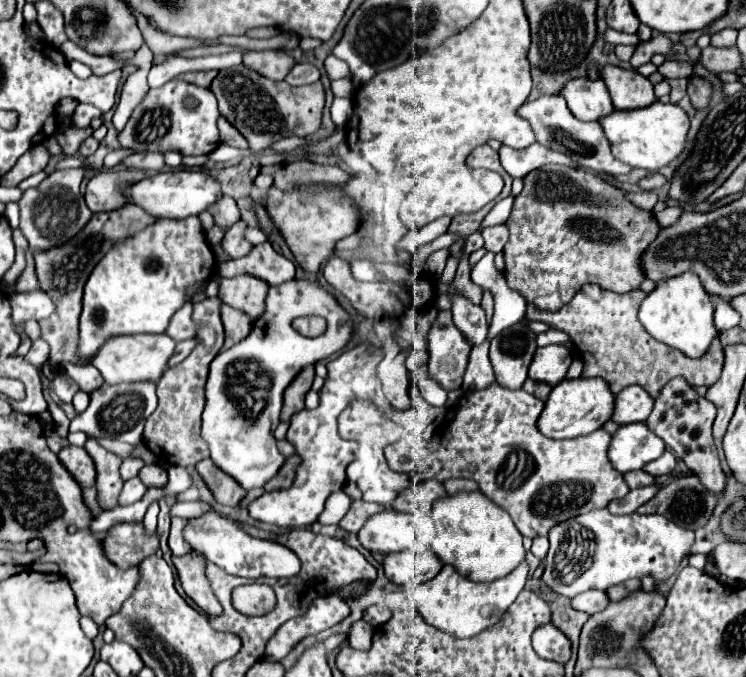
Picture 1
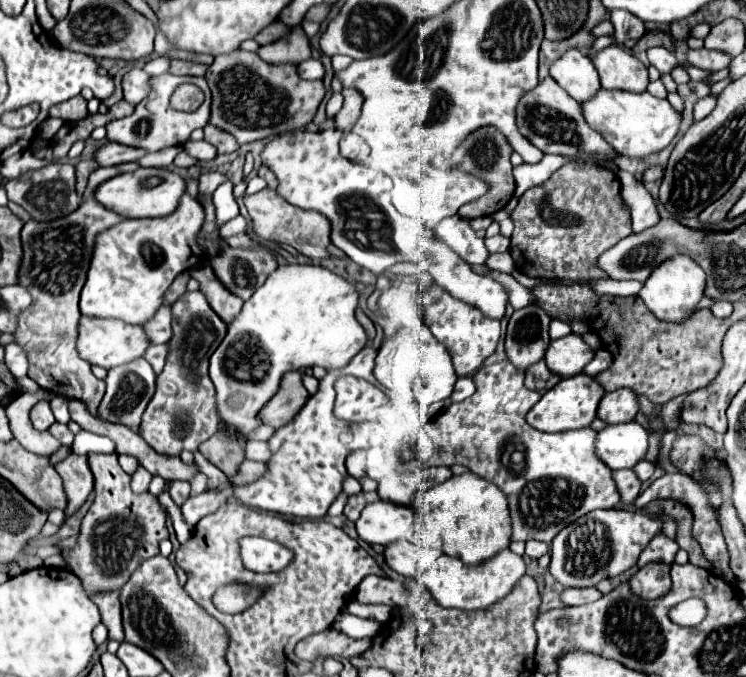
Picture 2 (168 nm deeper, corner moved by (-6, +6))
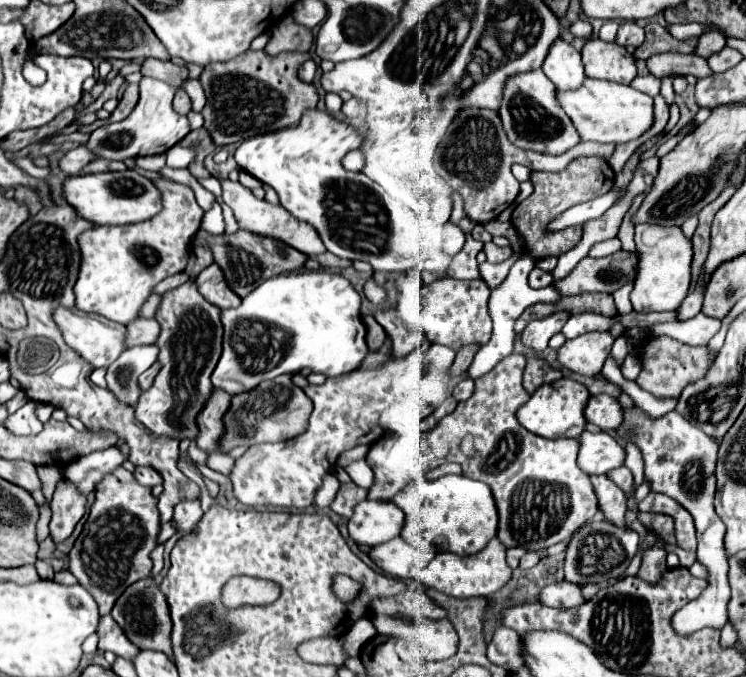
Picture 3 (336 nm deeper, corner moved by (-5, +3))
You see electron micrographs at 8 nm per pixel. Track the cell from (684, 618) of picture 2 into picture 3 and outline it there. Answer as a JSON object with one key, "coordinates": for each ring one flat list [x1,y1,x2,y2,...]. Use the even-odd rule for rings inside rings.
{"coordinates":[[637,405,627,409,623,407,623,425,615,431,619,439,627,439,631,433,631,441,639,447,643,455,643,471,645,481,651,483,651,491,665,493,675,499,681,507,685,507,697,531,697,561,707,567,707,589,701,597,687,603,673,615,673,627,677,633,693,633,703,627,711,627,721,631,727,623,727,601,729,601,729,581,727,581,727,555,723,547,725,525,717,517,713,509,715,497,715,461,717,461,717,441,705,435,701,429,693,427,687,419,683,419,677,411,669,411,659,419,651,419]]}

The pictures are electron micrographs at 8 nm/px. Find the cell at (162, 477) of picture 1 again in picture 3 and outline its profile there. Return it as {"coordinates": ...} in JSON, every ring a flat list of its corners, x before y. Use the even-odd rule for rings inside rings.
{"coordinates":[[181,501,175,507,175,515,173,515,173,521,177,525,177,533,181,533,181,535,195,533,201,517,203,517,203,511,201,511,199,501]]}

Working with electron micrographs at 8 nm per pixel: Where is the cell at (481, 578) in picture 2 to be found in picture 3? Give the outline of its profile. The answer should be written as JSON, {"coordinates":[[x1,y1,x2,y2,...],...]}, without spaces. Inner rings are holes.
{"coordinates":[[495,537,477,555,461,557,461,555,453,555,453,553,439,553,421,571,419,579,421,579,421,583,425,587,437,589,437,591,447,593,451,597,483,597,483,595,491,595,491,593,499,591,511,579,511,569,505,563,505,551,507,551,507,547,501,545,501,541]]}

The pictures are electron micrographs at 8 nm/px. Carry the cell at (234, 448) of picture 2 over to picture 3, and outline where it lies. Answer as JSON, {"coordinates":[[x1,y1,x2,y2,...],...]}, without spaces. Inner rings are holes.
{"coordinates":[[213,389,213,397,209,397,205,409,201,411,201,417,197,417,197,427,199,427,197,445,207,453,217,451,217,439,221,439,225,431,223,415,229,409,229,401,231,397,225,391]]}

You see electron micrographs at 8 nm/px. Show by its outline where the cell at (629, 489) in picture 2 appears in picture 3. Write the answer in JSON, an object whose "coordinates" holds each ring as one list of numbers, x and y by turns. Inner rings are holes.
{"coordinates":[[593,475,593,489,597,489,597,501,599,501,599,511,605,515,605,519,613,525,623,523,623,515,627,509,627,499,625,493,609,481,605,475]]}

